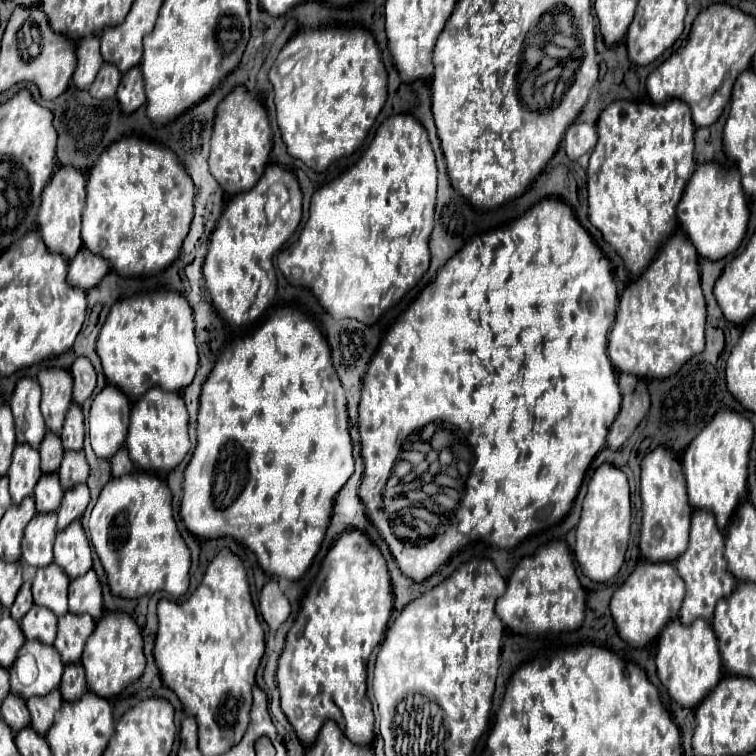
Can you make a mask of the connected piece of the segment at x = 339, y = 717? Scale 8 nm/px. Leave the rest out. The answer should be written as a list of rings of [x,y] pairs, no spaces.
[[[357,529],[345,531],[325,555],[325,561],[317,573],[315,585],[311,585],[303,607],[287,633],[285,649],[279,657],[277,667],[277,685],[281,691],[281,709],[295,729],[297,737],[303,745],[311,747],[317,741],[319,729],[327,719],[337,721],[345,735],[355,745],[371,745],[373,743],[373,709],[367,699],[367,659],[377,643],[383,641],[387,623],[391,619],[393,609],[393,591],[391,579],[387,571],[387,563],[379,549],[367,539],[365,533]]]

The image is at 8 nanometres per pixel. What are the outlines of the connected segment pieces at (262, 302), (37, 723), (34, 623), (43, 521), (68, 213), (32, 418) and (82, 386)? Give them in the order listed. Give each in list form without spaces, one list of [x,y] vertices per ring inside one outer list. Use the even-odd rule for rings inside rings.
[[[269,165],[253,189],[235,195],[225,205],[225,211],[209,241],[203,275],[205,275],[205,289],[213,301],[213,307],[229,325],[235,327],[251,325],[257,319],[261,319],[269,309],[269,305],[273,303],[277,293],[273,255],[295,233],[301,221],[301,203],[303,195],[295,175],[279,165]],[[275,181],[285,183],[291,199],[281,207],[279,219],[269,223],[265,217],[265,193],[269,185]]]
[[[59,689],[51,691],[45,697],[31,697],[31,699],[27,699],[27,709],[31,713],[31,727],[41,737],[45,737],[47,731],[51,729],[51,725],[55,721],[55,715],[57,715],[61,705],[63,705],[63,697],[61,697]]]
[[[33,605],[21,621],[21,631],[29,641],[41,641],[53,645],[57,633],[57,615],[45,607]]]
[[[57,513],[47,515],[35,515],[23,537],[23,561],[27,561],[33,567],[45,567],[53,563],[53,543],[55,543],[55,529]]]
[[[61,167],[45,187],[45,193],[41,195],[41,209],[37,215],[41,239],[51,253],[59,253],[65,259],[73,259],[77,255],[77,251],[83,245],[79,233],[83,207],[85,207],[85,177],[73,167]]]
[[[21,379],[13,391],[11,397],[11,411],[15,417],[15,431],[17,431],[17,443],[27,443],[33,449],[37,449],[47,433],[41,409],[41,387],[35,379]]]
[[[77,357],[77,361],[71,367],[71,375],[73,375],[73,401],[77,405],[83,405],[95,389],[93,365],[85,357]]]

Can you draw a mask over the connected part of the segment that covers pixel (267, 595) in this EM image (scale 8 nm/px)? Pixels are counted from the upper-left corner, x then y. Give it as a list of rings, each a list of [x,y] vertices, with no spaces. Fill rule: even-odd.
[[[269,579],[259,597],[259,611],[263,621],[269,625],[269,631],[277,631],[289,617],[291,607],[275,579]]]

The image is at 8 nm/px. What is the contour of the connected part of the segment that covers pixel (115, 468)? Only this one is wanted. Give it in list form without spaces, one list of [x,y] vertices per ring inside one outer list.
[[[123,447],[123,449],[119,449],[111,459],[111,475],[113,477],[123,477],[123,475],[129,475],[129,473],[133,473],[133,463],[129,461],[129,453],[127,453],[127,449]]]

